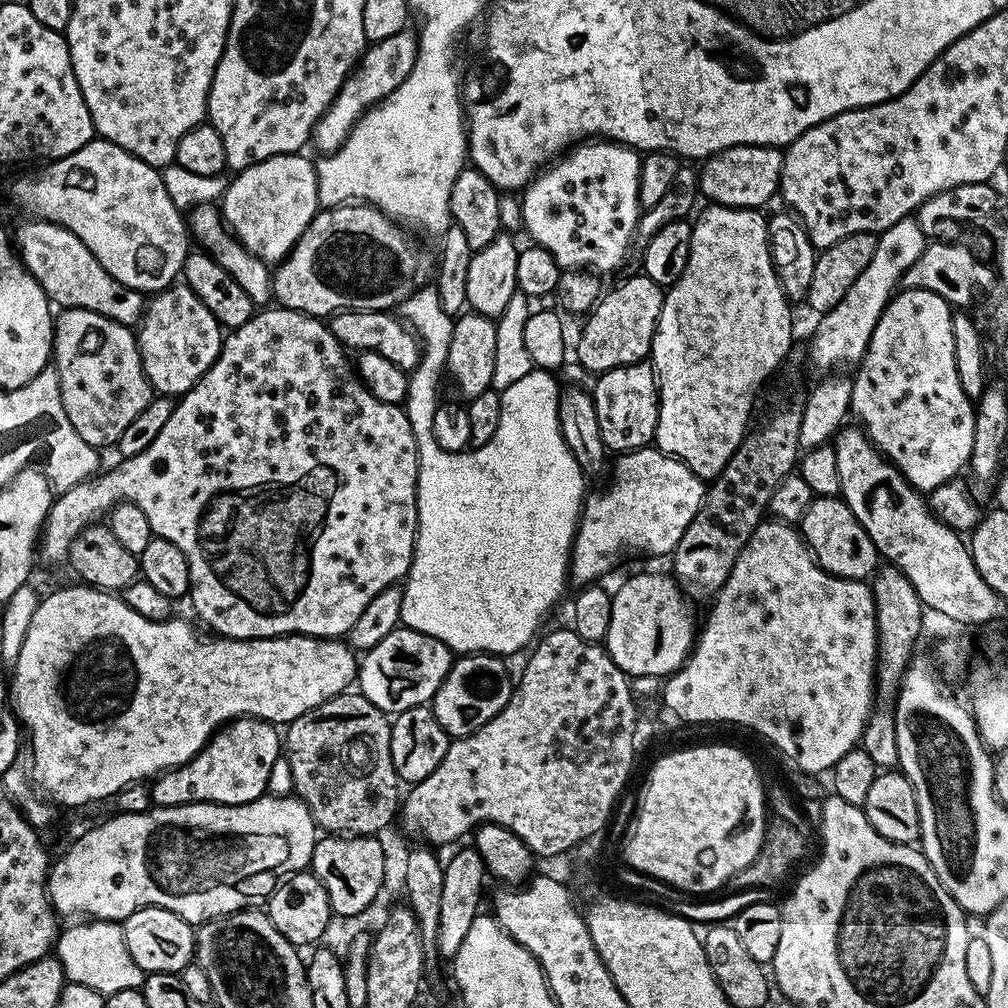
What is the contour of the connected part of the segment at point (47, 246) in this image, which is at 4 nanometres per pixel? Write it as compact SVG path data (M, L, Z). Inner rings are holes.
M28 218L25 221L14 232L14 244L24 269L42 286L44 295L53 305L60 304L61 309L94 310L94 314L102 314L102 318L110 318L127 328L139 325L146 307L145 293L128 288L110 275L78 234L48 220Z

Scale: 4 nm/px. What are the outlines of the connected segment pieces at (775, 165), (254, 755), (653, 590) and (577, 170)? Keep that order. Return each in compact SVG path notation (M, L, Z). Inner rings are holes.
M739 144L703 161L698 168L698 192L712 204L727 208L763 209L771 196L777 195L780 175L784 165L784 152L780 148L769 148L766 144Z
M234 720L213 734L208 745L190 763L155 777L150 784L151 803L161 808L173 808L183 804L245 804L257 800L265 795L270 770L281 756L281 733L268 721Z
M640 572L632 576L620 589L615 589L612 597L612 613L610 614L610 630L606 647L612 660L629 677L660 676L667 678L678 671L687 662L692 652L694 641L698 636L698 620L692 617L692 608L684 601L685 593L671 575L663 576L660 572Z
M607 138L580 142L559 158L551 161L536 179L523 189L519 201L523 231L532 235L531 243L547 250L560 263L561 269L583 268L597 274L612 272L624 264L628 247L634 244L636 224L640 220L638 198L641 153L626 144Z

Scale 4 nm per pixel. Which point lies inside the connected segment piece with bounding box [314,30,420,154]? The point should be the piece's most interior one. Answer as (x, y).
(387, 63)

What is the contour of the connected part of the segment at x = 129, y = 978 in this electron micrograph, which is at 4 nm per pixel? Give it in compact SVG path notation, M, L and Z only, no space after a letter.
M94 920L76 922L73 928L59 933L54 945L55 959L64 968L64 975L71 983L89 987L107 998L122 990L143 989L145 973L130 958L126 950L124 929L114 920Z

